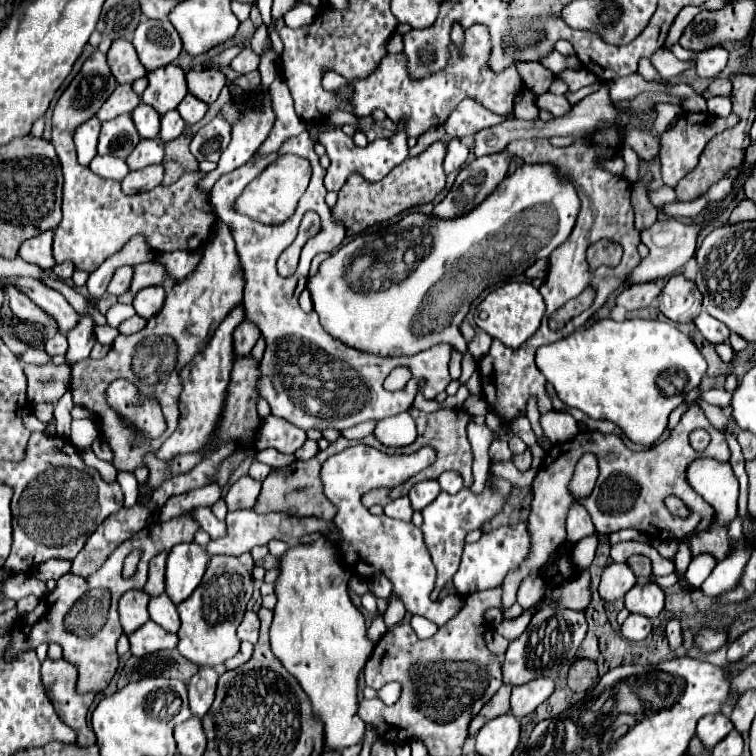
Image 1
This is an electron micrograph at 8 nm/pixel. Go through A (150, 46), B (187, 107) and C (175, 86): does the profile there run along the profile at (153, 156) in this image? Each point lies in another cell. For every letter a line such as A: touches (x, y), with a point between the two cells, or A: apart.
A: apart
B: apart
C: apart

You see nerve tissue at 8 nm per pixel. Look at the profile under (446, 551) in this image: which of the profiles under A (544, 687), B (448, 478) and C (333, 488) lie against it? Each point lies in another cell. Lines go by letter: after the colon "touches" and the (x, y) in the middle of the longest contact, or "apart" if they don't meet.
A: apart
B: touches (453, 493)
C: touches (432, 563)

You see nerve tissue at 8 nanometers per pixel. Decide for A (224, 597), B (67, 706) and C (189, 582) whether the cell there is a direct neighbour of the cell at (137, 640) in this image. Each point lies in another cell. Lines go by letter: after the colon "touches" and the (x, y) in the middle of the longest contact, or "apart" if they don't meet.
A: touches (177, 640)
B: apart
C: apart

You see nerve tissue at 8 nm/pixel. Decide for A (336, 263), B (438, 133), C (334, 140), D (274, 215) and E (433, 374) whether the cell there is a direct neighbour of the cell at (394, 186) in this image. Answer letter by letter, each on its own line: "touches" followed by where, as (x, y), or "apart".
A: touches (360, 232)
B: touches (427, 147)
C: touches (368, 180)
D: apart
E: touches (337, 221)

